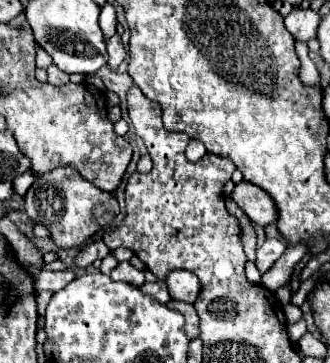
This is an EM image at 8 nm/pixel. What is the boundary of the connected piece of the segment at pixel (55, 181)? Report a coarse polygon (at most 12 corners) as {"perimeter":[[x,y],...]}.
{"perimeter":[[72,167],[24,195],[34,223],[62,249],[86,243],[120,213],[114,195]]}

